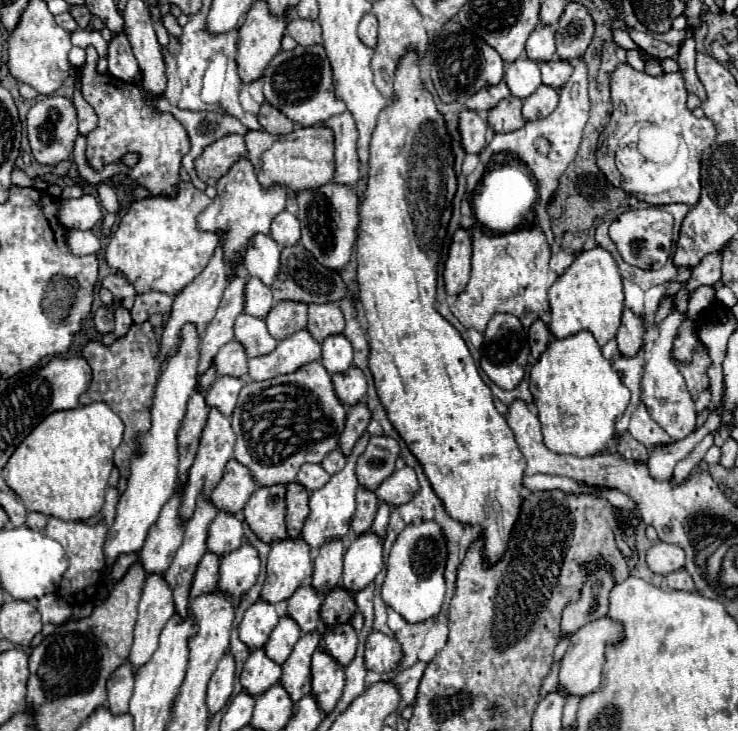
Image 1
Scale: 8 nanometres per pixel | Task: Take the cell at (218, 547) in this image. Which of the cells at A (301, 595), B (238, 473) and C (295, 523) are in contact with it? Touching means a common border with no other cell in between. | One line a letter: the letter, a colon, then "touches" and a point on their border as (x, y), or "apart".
A: apart
B: touches (229, 512)
C: apart

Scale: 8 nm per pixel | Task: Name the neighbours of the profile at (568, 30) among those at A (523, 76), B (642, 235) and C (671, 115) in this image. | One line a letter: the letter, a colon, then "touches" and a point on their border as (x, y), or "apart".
A: apart
B: apart
C: apart

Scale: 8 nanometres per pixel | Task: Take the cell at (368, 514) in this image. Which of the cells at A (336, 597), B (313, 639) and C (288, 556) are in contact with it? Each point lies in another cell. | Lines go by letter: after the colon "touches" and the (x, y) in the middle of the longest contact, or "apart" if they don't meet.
A: apart
B: apart
C: apart

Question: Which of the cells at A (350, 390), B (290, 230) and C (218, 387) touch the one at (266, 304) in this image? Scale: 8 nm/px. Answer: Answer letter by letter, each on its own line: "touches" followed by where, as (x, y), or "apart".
A: apart
B: apart
C: apart

